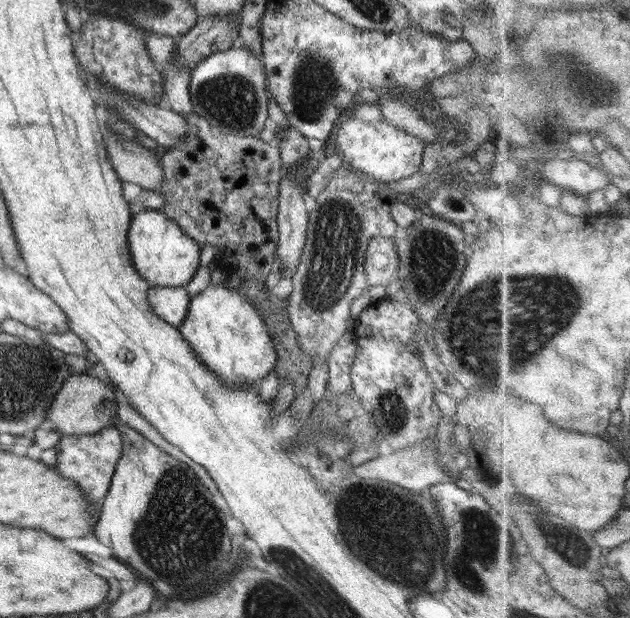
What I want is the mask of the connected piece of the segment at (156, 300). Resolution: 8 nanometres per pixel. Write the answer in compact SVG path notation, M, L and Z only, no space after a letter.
M152 287L147 290L150 308L166 323L178 327L188 316L191 297L184 287Z

